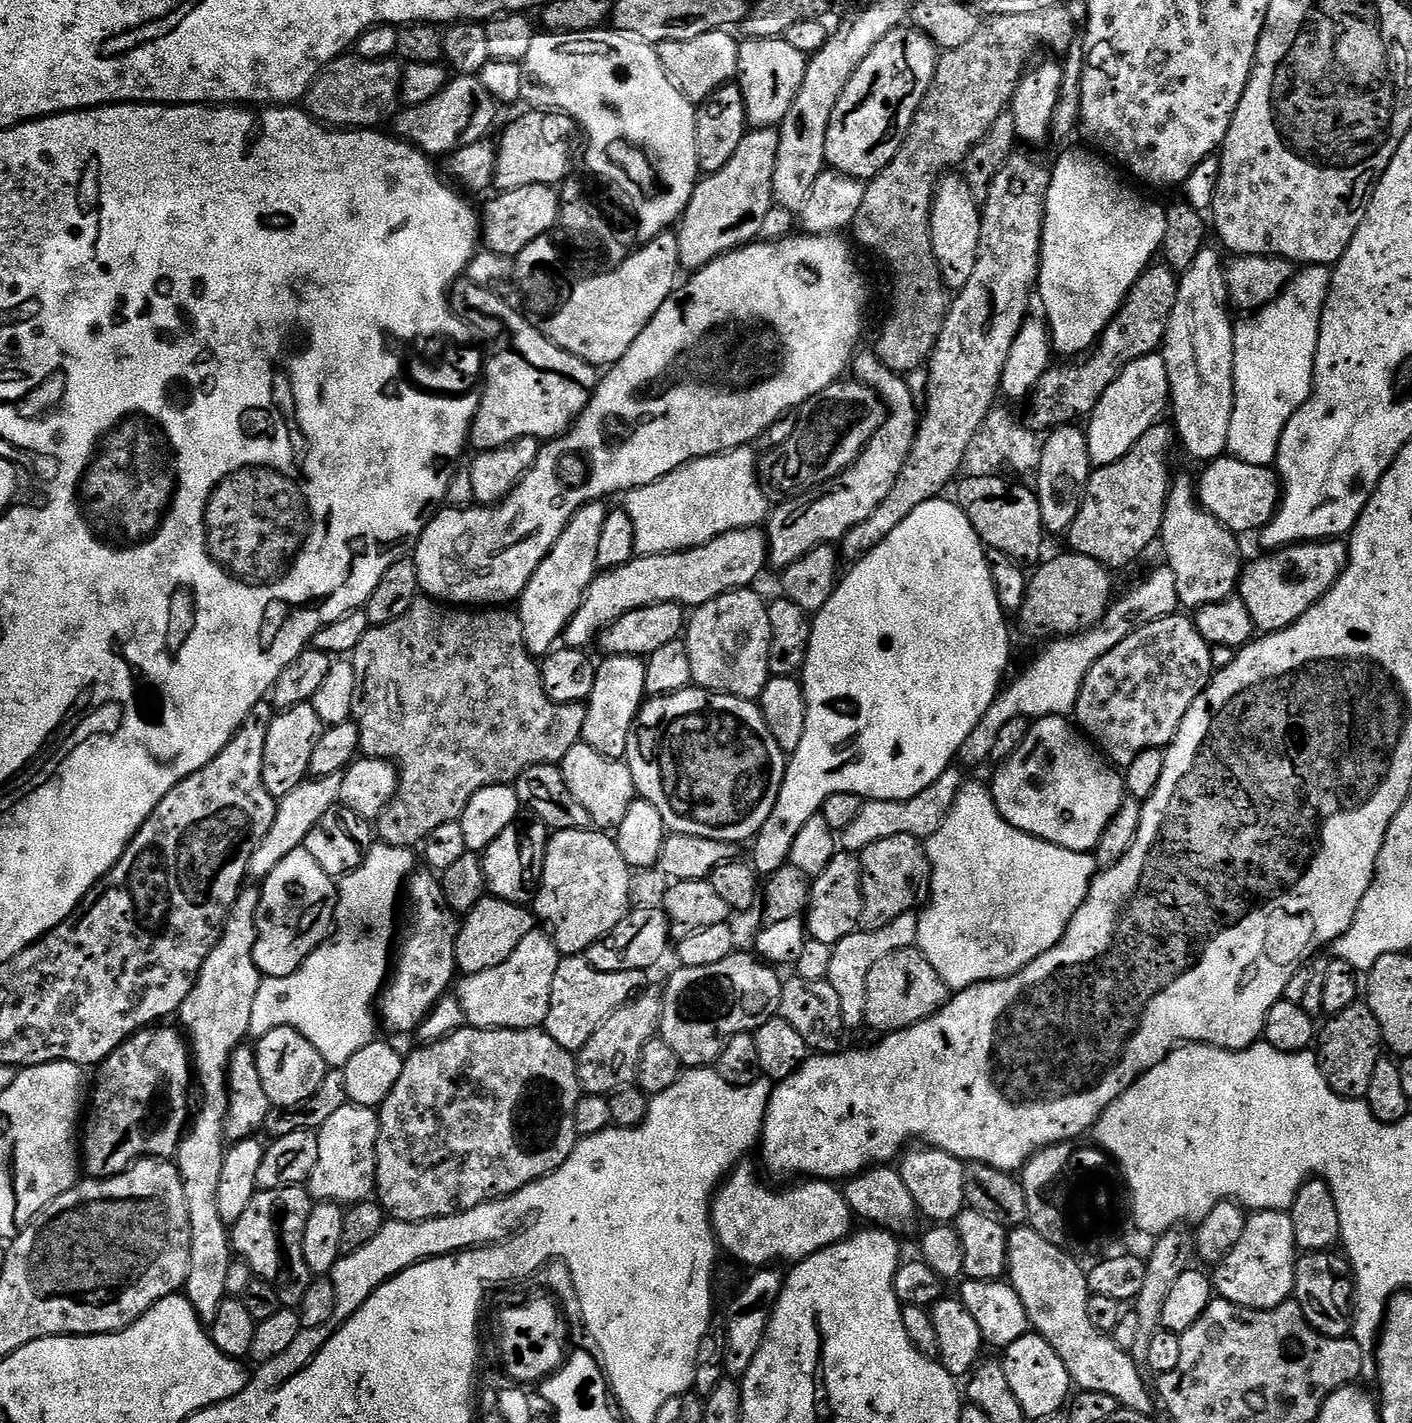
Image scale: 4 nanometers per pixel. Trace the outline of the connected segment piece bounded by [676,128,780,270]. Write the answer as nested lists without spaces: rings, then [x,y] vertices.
[[[758,128],[744,134],[742,146],[738,146],[734,158],[714,174],[704,176],[699,181],[686,206],[684,215],[678,221],[678,258],[684,270],[699,270],[714,262],[727,252],[734,252],[745,244],[751,244],[759,237],[762,222],[774,206],[772,203],[772,178],[774,176],[774,158],[778,154],[779,131],[776,128]]]

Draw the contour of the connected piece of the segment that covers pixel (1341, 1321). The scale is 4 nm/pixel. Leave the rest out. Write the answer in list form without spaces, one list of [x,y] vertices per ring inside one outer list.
[[[1335,1251],[1310,1252],[1301,1255],[1296,1261],[1296,1290],[1294,1299],[1302,1306],[1302,1314],[1306,1314],[1306,1322],[1323,1336],[1347,1337],[1352,1330],[1352,1305],[1354,1303],[1354,1277],[1352,1269],[1343,1255],[1335,1256]]]

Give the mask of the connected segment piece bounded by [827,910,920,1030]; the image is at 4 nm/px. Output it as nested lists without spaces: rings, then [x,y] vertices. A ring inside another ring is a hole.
[[[913,910],[906,914],[898,914],[898,918],[894,918],[894,922],[886,922],[886,926],[882,926],[878,930],[870,930],[869,932],[857,930],[854,934],[842,938],[842,942],[832,945],[832,957],[830,958],[827,979],[830,986],[834,986],[834,991],[838,993],[845,1029],[852,1030],[852,1028],[861,1027],[864,1024],[866,974],[870,974],[874,962],[886,958],[886,954],[894,954],[894,950],[917,947],[919,921],[919,911]]]

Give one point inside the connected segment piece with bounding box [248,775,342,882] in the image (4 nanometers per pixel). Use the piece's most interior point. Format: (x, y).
(297, 813)

